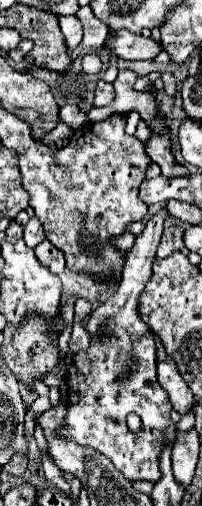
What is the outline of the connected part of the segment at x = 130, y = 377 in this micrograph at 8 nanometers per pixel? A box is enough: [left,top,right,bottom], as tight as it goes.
[64,210,176,482]

